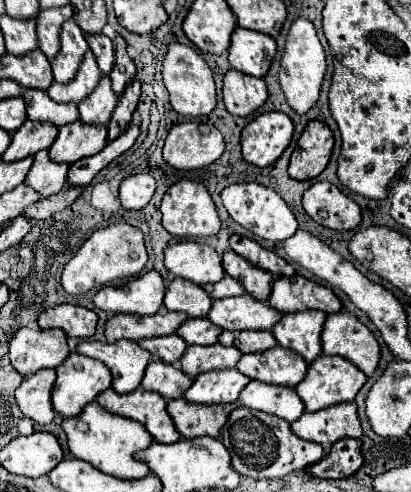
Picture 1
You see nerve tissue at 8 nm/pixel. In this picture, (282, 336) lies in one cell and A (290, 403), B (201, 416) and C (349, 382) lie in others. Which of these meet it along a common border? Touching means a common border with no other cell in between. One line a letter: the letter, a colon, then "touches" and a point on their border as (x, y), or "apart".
A: apart
B: apart
C: touches (315, 358)

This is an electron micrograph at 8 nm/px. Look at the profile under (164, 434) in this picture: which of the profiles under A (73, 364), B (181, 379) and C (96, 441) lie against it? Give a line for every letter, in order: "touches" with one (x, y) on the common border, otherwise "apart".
A: touches (101, 391)
B: touches (154, 391)
C: touches (126, 417)

